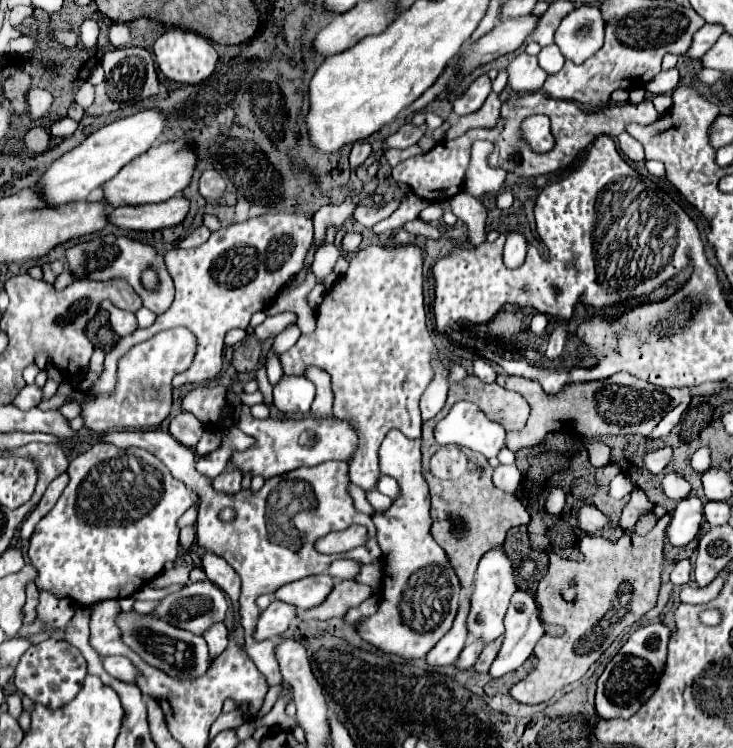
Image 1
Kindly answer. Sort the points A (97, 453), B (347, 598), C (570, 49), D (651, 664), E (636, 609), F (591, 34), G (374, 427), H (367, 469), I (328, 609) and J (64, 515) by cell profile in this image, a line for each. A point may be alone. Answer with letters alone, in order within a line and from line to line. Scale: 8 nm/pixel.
A J
B I
C F
D
E
G H

